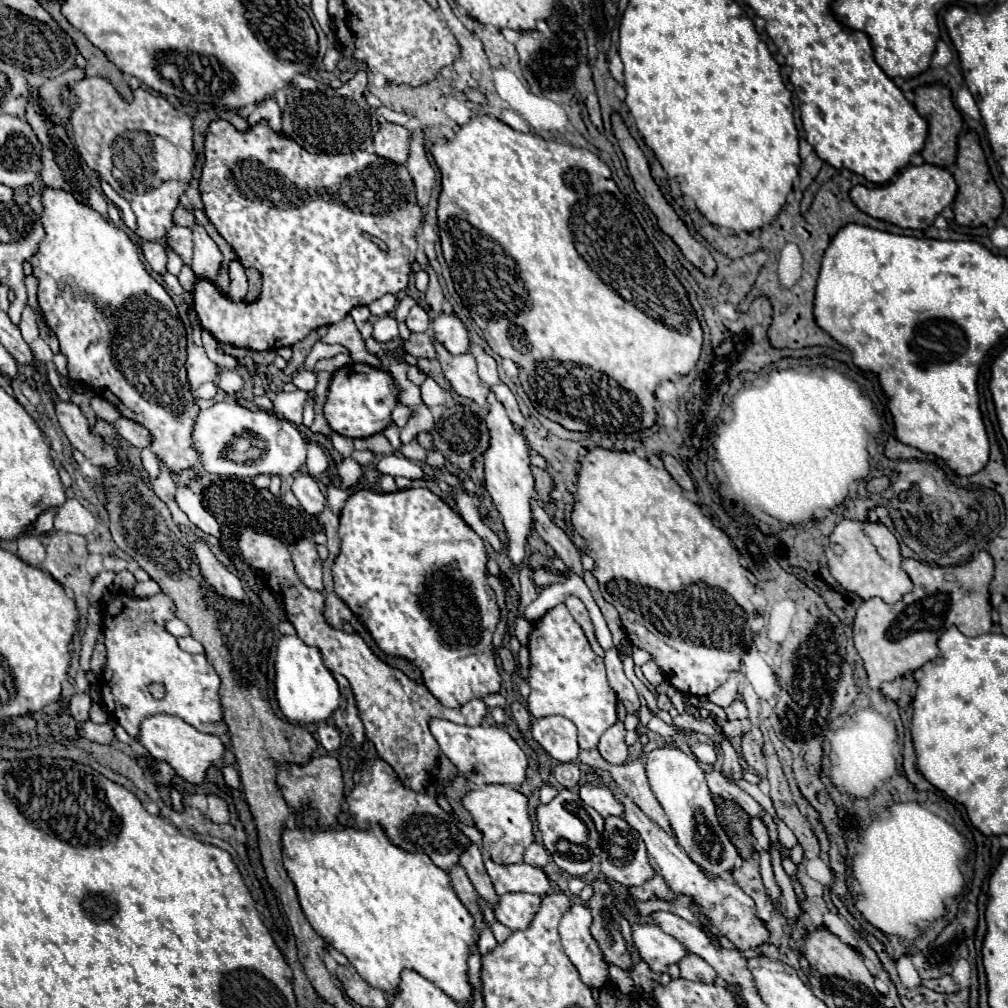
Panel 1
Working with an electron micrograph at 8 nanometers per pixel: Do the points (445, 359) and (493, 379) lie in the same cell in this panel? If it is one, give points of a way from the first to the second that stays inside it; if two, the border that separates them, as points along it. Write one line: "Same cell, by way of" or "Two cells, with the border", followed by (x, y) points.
Two cells, with the border (471, 351), (473, 356), (476, 358), (478, 377), (480, 377), (480, 379), (487, 386), (489, 386), (490, 389)

